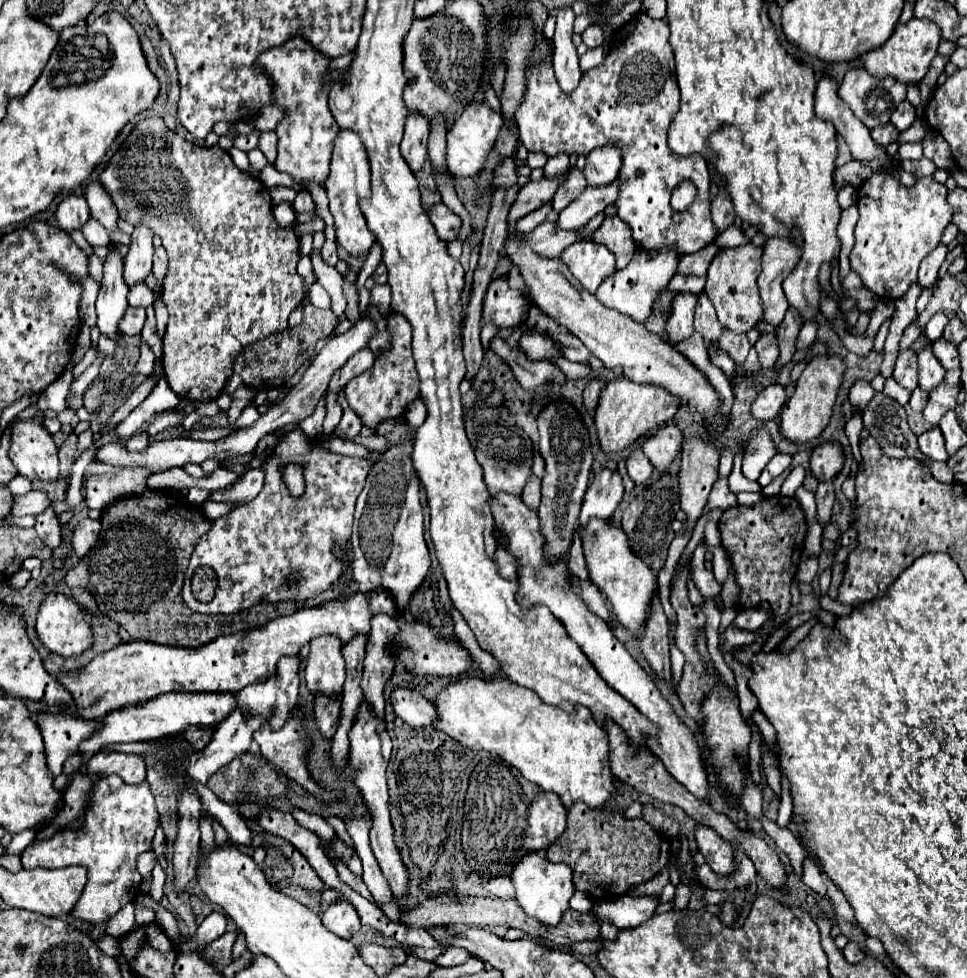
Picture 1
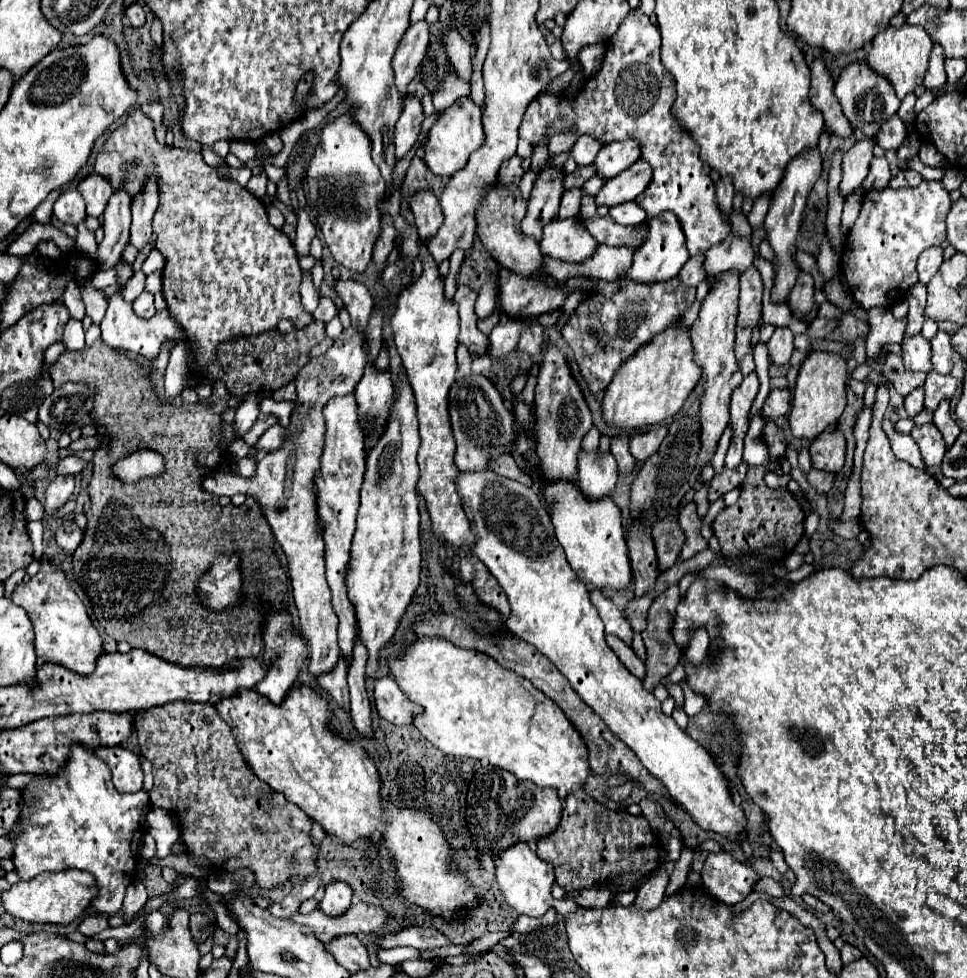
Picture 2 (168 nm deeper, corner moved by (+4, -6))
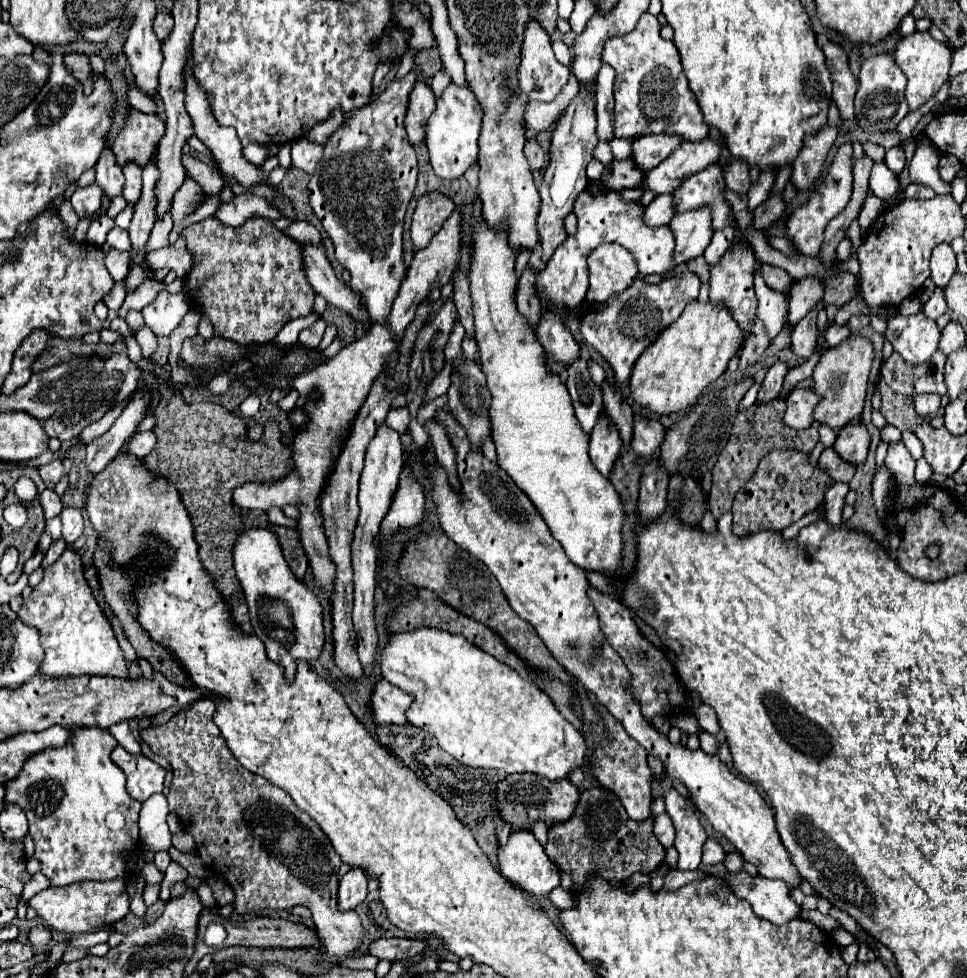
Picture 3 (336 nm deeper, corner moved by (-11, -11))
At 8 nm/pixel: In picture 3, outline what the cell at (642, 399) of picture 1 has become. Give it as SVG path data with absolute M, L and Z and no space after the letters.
M693 300L685 306L683 314L675 324L667 326L661 336L639 356L635 368L631 372L631 392L633 398L659 414L679 412L689 408L697 396L717 380L725 370L733 356L737 356L747 340L747 332L739 328L739 322L733 318L729 308L721 304L701 304Z

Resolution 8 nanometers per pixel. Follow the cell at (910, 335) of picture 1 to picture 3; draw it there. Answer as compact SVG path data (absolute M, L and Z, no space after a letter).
M935 288L935 292L931 294L931 298L927 300L927 304L923 306L923 312L925 312L931 320L937 320L941 314L947 312L947 304L945 304L945 292L943 292L943 288Z

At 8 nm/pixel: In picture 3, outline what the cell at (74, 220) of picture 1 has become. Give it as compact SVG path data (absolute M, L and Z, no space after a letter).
M89 184L85 188L77 188L69 200L77 216L85 218L85 216L93 216L101 208L101 196L103 196L101 188L97 184Z

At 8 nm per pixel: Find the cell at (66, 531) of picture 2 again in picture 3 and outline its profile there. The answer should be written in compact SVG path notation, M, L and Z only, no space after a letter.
M63 506L61 522L63 522L63 538L65 538L65 542L75 542L83 534L83 516L81 516L79 508Z

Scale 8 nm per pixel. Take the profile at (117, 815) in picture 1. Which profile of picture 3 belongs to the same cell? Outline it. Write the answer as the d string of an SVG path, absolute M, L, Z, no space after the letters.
M75 728L63 748L35 752L25 760L21 772L5 784L5 802L21 806L27 814L29 834L35 842L35 858L41 862L41 872L53 886L67 886L87 880L105 881L129 874L125 856L139 844L137 818L141 802L127 796L123 770L109 758L115 746L117 740L105 728Z

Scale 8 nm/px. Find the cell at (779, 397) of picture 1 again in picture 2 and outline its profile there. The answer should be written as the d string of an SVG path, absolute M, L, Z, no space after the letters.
M774 389L770 391L770 395L766 397L764 401L764 407L762 407L762 415L764 419L776 419L776 417L782 417L790 411L790 393L788 389Z

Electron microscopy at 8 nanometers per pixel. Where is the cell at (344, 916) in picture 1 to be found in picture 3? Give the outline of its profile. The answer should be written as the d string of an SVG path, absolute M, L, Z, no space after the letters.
M361 868L349 870L339 882L339 908L353 910L367 896L367 876Z

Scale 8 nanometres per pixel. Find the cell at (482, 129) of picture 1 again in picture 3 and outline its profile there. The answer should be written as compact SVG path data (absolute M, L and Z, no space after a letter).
M453 82L437 98L437 108L427 120L425 144L429 150L429 162L439 178L455 180L465 174L465 170L477 162L479 154L479 132L481 132L483 110L475 100L469 86L455 86Z

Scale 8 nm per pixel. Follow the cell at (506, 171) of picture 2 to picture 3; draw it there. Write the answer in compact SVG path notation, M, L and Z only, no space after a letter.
M527 140L527 144L525 144L525 156L527 156L527 160L529 160L529 164L531 164L531 168L533 170L539 170L541 166L543 166L543 150L541 150L541 146L539 146L539 142L537 140Z

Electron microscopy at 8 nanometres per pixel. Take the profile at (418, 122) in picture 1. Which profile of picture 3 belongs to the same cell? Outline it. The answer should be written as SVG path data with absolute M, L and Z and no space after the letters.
M423 82L415 84L409 94L409 106L407 106L407 116L405 116L405 130L413 146L423 142L425 122L429 120L433 110L435 110L435 94L431 86Z

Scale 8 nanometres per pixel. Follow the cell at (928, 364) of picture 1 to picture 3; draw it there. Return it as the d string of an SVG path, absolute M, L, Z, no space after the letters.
M897 314L887 322L885 338L893 344L895 352L899 352L909 364L923 364L931 358L939 344L939 328L925 314L901 316Z

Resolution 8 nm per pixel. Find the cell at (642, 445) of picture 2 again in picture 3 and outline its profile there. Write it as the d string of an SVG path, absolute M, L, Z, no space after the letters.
M639 414L633 416L633 438L631 438L631 448L643 456L651 458L653 452L661 446L665 438L665 428L661 426L659 420L649 420L641 418Z

